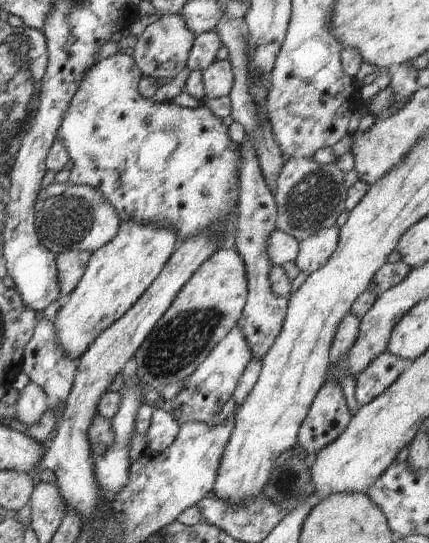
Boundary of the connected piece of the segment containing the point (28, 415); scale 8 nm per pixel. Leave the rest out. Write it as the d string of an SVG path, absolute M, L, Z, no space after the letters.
M30 381L23 390L18 391L18 394L20 396L16 402L16 416L22 424L34 426L48 409L46 392L44 388Z

